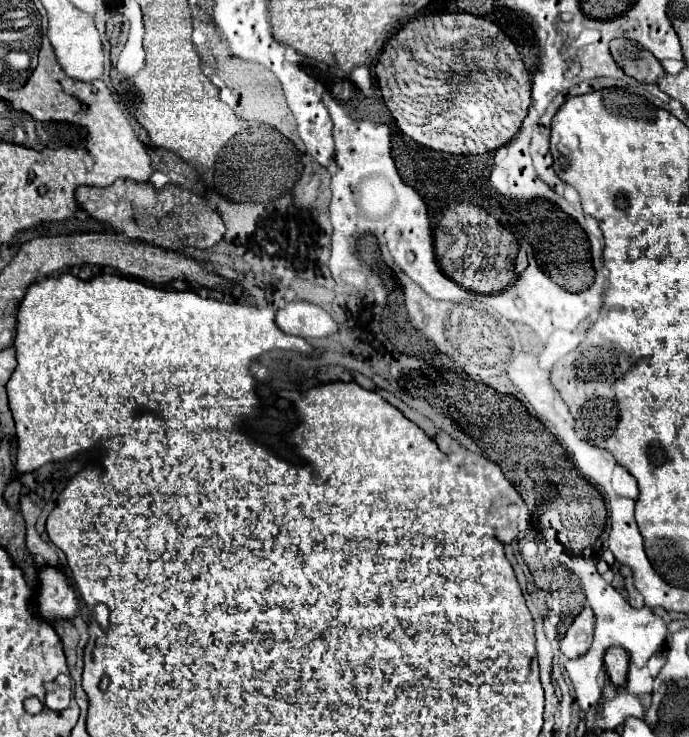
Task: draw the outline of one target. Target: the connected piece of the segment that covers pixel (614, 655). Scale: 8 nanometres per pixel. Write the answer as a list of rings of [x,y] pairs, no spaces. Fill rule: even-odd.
[[[612,646],[604,654],[604,666],[610,682],[614,686],[626,684],[626,672],[628,672],[628,652],[622,646]]]

